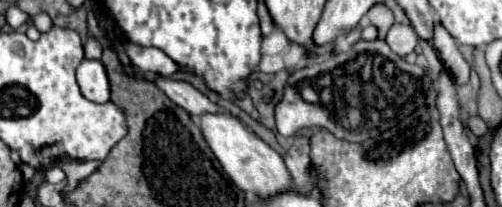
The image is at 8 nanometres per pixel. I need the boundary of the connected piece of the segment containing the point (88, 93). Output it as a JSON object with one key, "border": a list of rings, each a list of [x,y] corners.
{"border":[[[82,60],[76,70],[76,80],[84,98],[96,104],[106,104],[110,100],[108,76],[100,60]]]}

